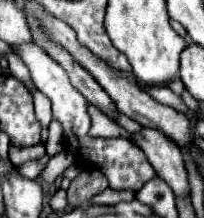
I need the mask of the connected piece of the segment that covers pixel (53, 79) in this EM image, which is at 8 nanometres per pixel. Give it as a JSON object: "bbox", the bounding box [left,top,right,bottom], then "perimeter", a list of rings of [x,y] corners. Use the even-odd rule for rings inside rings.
{"bbox":[16,43,156,193],"perimeter":[[[28,43],[28,45],[18,47],[16,53],[22,57],[26,67],[30,69],[34,85],[50,99],[52,115],[56,121],[60,121],[66,149],[76,157],[76,163],[82,163],[82,155],[84,155],[86,161],[90,161],[98,171],[102,171],[106,175],[110,189],[116,189],[116,191],[130,189],[136,193],[148,181],[152,181],[156,177],[154,167],[148,163],[148,159],[140,151],[140,147],[136,147],[132,141],[128,141],[124,137],[102,139],[102,137],[88,135],[90,133],[90,115],[86,111],[88,101],[84,99],[84,95],[80,95],[80,91],[76,91],[76,87],[72,87],[72,83],[68,83],[68,75],[64,75],[64,69],[58,63],[52,63],[52,59],[48,59],[48,55],[44,55],[44,51],[40,51],[40,47],[36,47],[34,43]]]}

